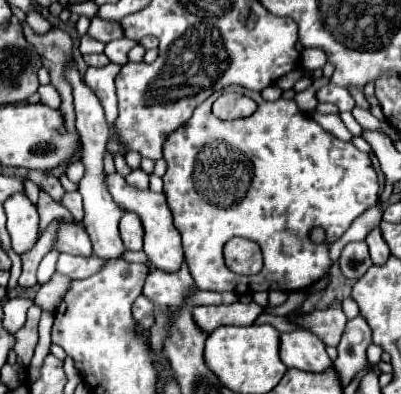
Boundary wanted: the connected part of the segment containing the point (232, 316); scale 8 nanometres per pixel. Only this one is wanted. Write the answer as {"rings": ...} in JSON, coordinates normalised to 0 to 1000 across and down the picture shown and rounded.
{"rings":[[[633,764],[603,774],[499,774],[479,784],[489,820],[519,845],[549,825],[628,825],[648,794],[653,779]]]}

